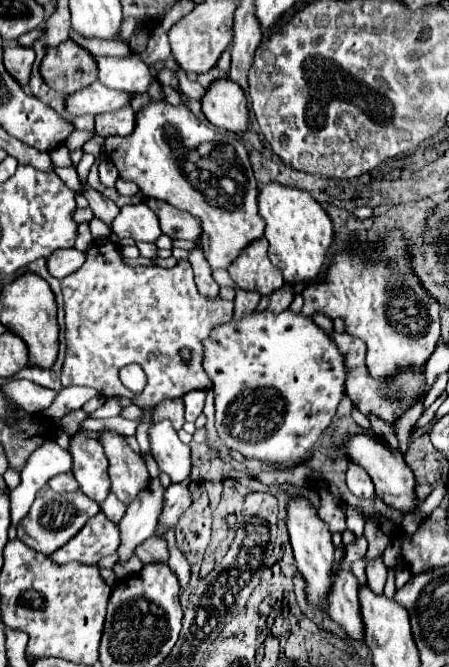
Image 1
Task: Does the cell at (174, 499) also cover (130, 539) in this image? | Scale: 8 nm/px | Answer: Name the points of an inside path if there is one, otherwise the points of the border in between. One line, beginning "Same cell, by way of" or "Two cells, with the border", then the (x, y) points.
Two cells, with the border (156, 534), (155, 531), (158, 527), (158, 516), (161, 514), (162, 511), (162, 500), (166, 490)

